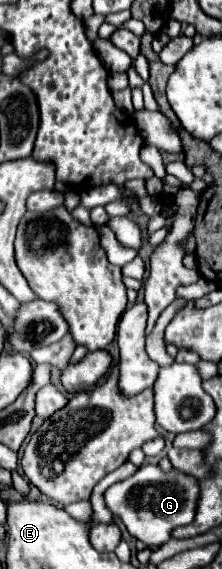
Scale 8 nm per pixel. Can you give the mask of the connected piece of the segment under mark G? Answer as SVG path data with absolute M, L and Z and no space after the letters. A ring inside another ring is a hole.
M144 464L128 480L110 486L104 494L104 500L106 506L112 510L112 514L122 518L130 536L152 548L166 544L172 538L174 528L186 526L194 520L198 496L200 496L200 486L194 476L176 468L164 472L160 470L160 466ZM146 486L148 486L148 500L146 500Z

